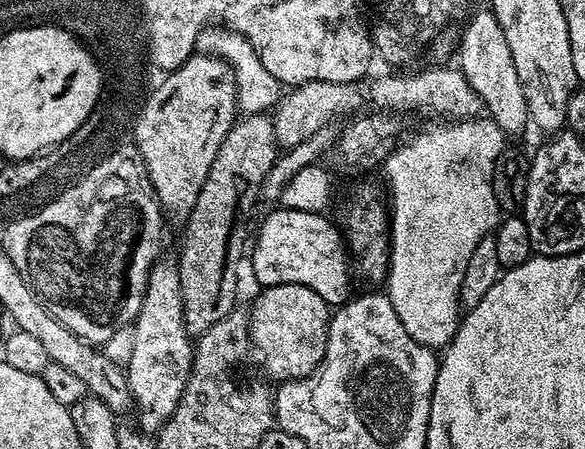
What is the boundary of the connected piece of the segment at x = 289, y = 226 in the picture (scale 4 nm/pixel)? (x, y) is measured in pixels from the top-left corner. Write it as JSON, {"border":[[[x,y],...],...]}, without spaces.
{"border":[[[274,210],[264,217],[263,224],[259,227],[259,236],[255,239],[255,249],[250,252],[257,281],[263,287],[286,283],[305,285],[305,289],[313,289],[313,293],[317,293],[317,297],[329,305],[346,303],[352,294],[352,268],[338,226],[332,220],[330,223],[326,219],[328,216],[323,213]]]}

